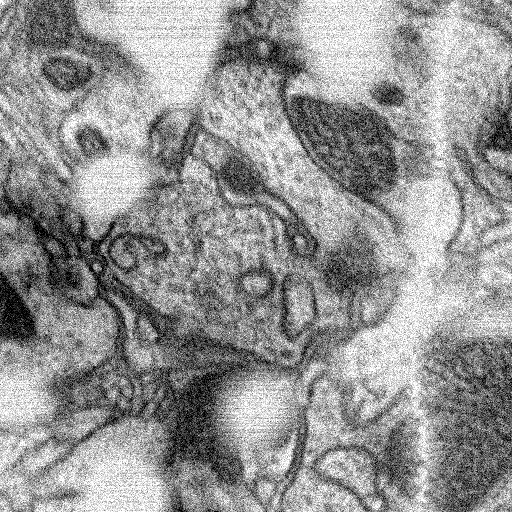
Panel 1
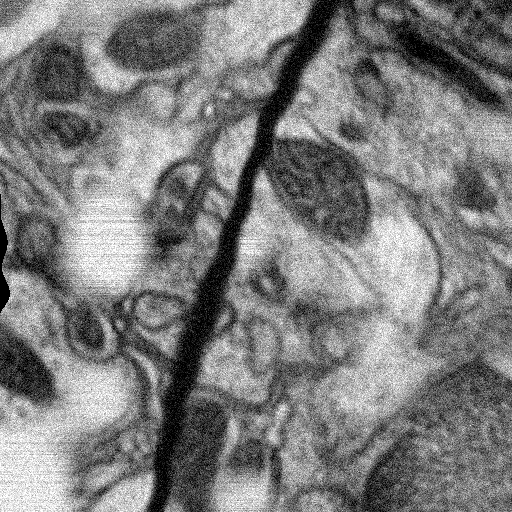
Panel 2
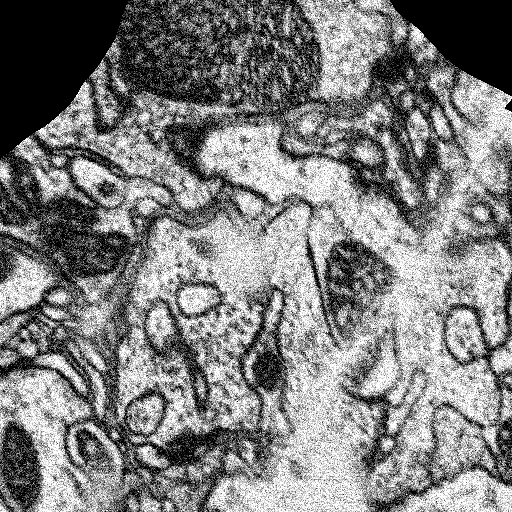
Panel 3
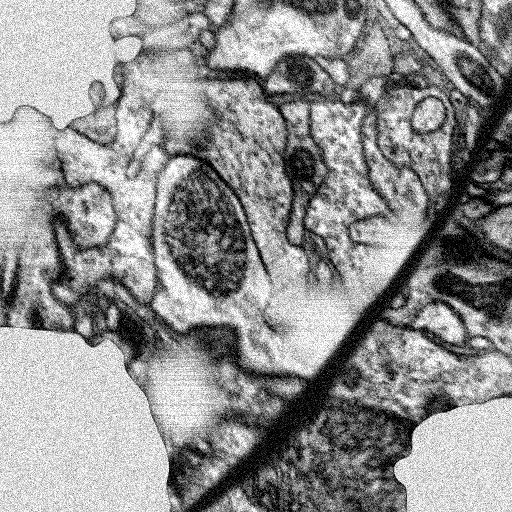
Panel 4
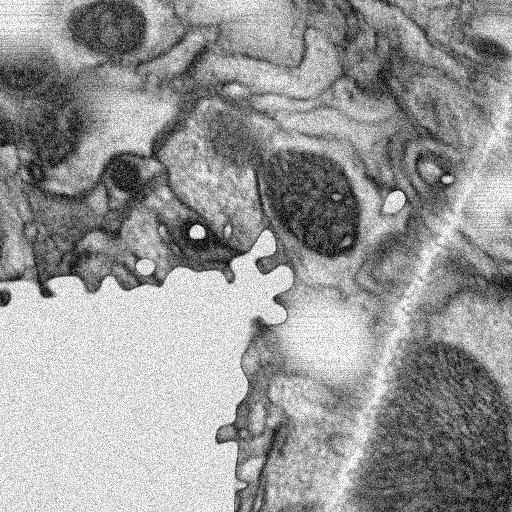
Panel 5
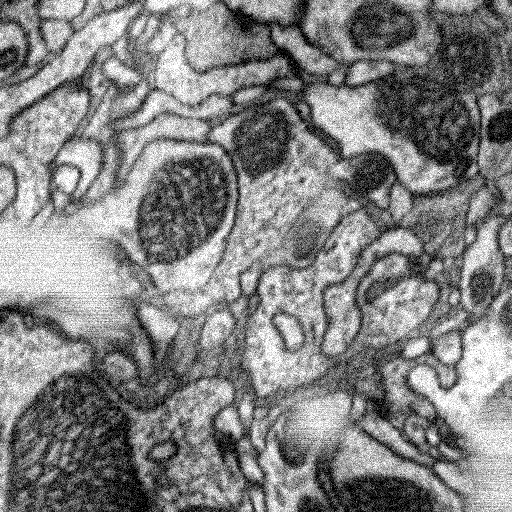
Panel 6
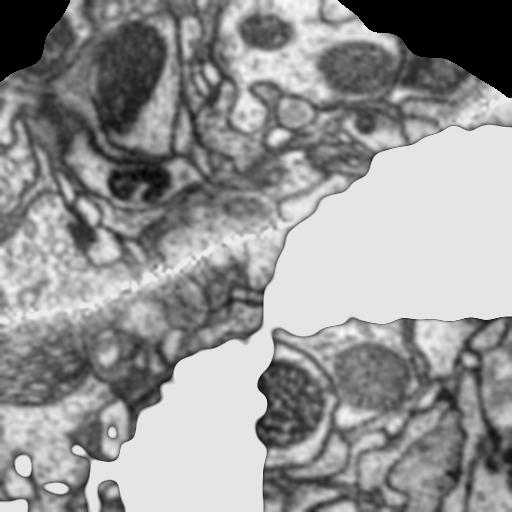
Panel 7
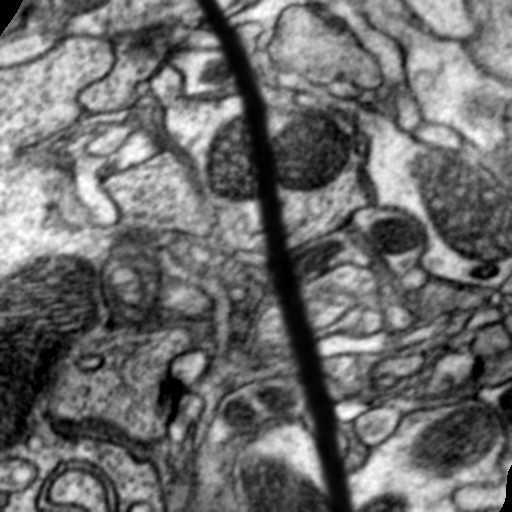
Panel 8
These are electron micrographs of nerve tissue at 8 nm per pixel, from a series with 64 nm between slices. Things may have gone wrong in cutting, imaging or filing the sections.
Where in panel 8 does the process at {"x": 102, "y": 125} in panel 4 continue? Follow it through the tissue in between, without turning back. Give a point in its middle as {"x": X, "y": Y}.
{"x": 313, "y": 46}

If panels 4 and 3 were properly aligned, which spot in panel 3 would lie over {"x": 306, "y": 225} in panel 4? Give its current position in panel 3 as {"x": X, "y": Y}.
{"x": 262, "y": 307}

